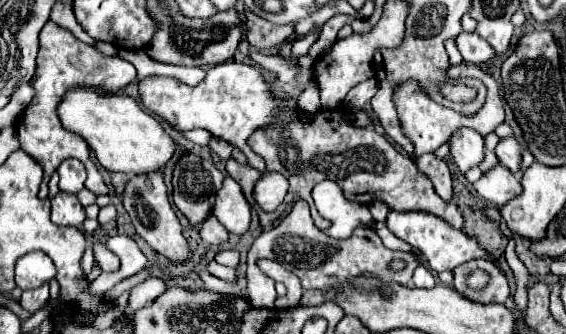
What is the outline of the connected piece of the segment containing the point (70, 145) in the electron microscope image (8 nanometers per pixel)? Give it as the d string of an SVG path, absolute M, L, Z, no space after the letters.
M48 21L40 33L40 51L38 51L38 67L36 67L36 75L34 75L34 99L30 101L30 105L24 109L22 117L16 123L16 131L20 137L20 145L22 149L36 159L42 169L44 169L44 179L40 185L40 199L46 199L48 195L48 177L52 175L52 171L58 167L58 163L62 163L66 157L78 157L88 173L86 179L86 189L90 189L96 195L108 195L108 187L102 181L100 171L96 169L96 165L90 159L90 147L78 139L74 141L74 135L68 133L62 125L60 119L56 115L56 105L62 99L62 95L74 87L74 85L94 85L94 87L104 87L106 91L120 91L124 89L130 81L136 79L136 69L120 59L120 57L100 57L100 53L96 49L92 49L90 45L78 41L70 31L58 27L56 23Z

